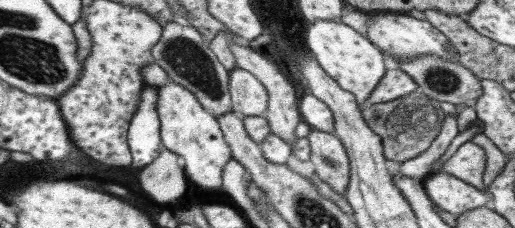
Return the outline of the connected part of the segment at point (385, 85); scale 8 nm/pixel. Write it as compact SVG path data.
M388 66L384 79L373 95L369 97L367 105L381 104L383 102L390 102L400 97L409 95L412 91L417 91L416 84L413 79L405 74L402 70Z

